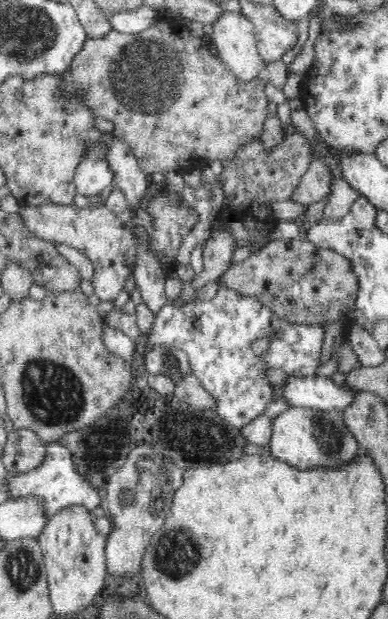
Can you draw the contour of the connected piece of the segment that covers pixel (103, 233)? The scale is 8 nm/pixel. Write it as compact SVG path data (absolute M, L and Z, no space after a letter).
M54 202L39 206L24 205L18 214L26 229L39 239L71 246L92 261L94 274L91 282L96 296L102 302L122 301L125 282L133 274L135 266L136 237L131 231L125 230L116 214L105 206L92 208L88 214L78 214L74 206Z

